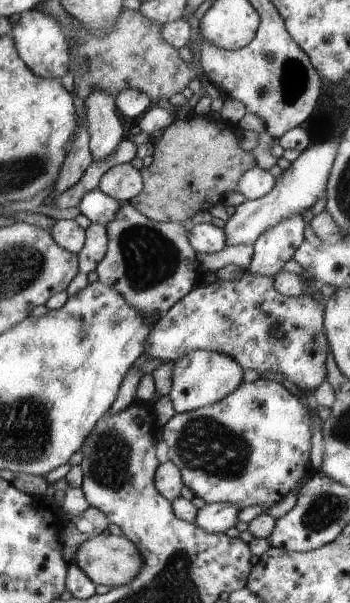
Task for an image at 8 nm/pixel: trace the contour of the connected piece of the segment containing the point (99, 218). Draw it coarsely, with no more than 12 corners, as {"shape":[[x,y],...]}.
{"shape":[[98,188],[86,192],[76,206],[91,223],[104,227],[120,201]]}

